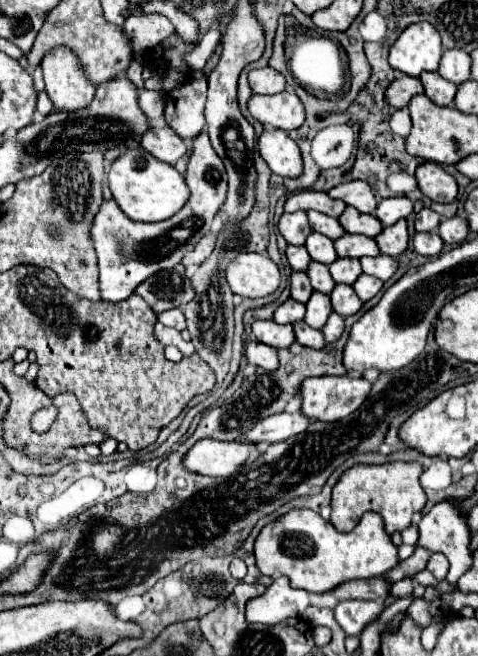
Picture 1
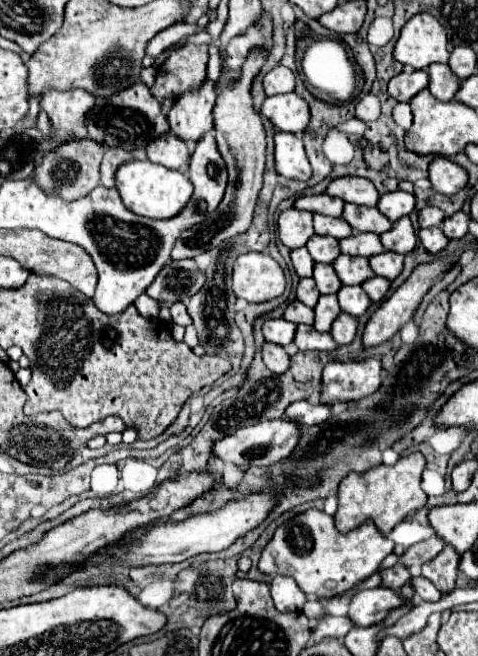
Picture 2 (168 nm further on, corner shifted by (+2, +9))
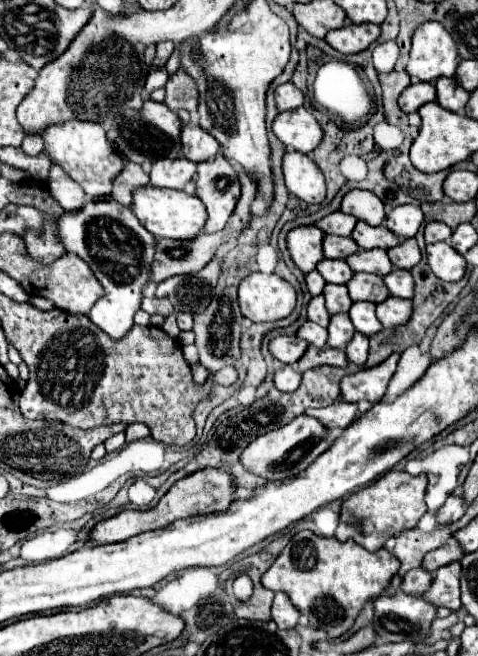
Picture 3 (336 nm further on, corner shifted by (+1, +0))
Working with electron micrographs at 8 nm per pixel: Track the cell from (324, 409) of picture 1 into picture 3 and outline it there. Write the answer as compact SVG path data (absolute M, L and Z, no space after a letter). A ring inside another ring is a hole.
M394 353L380 365L360 369L358 373L352 373L352 375L344 375L340 381L342 401L346 401L346 403L358 403L362 399L366 399L370 403L380 401L382 395L386 393L390 377L394 375L398 359L400 359L400 355Z

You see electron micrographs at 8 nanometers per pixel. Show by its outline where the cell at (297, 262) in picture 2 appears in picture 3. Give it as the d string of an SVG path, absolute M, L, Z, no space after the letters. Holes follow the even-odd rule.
M310 271L310 273L306 273L304 279L306 279L306 287L308 287L310 295L320 295L320 293L322 293L326 281L320 277L318 271Z

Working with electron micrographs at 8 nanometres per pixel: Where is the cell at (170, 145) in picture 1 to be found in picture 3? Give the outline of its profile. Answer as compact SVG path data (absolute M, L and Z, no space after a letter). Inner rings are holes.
M184 157L158 159L156 163L152 163L150 185L170 187L170 189L184 189L194 173L196 173L196 163L192 163Z

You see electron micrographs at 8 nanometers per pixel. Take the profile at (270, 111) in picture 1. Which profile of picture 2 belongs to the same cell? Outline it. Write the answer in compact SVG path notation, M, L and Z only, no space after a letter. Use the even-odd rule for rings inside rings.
M295 92L269 96L263 102L261 114L271 120L271 124L281 132L303 132L309 124L309 106Z

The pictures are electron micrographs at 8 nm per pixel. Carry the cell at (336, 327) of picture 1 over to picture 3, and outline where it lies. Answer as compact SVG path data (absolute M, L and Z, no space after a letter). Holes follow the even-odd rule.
M356 331L356 335L352 337L352 343L348 343L344 353L348 355L348 361L352 361L356 365L362 365L368 357L368 337Z

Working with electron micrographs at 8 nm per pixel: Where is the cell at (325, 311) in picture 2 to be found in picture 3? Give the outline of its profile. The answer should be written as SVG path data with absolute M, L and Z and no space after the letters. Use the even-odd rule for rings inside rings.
M348 313L332 315L332 317L330 317L330 323L328 323L328 347L344 349L346 343L352 339L354 331L356 331L356 329L354 329Z

